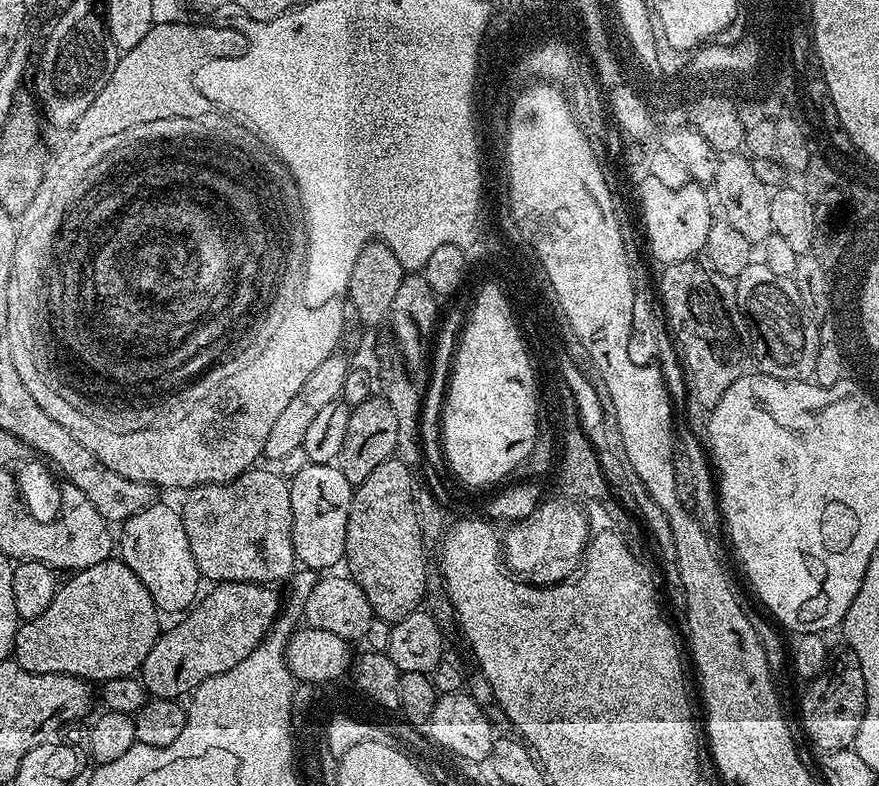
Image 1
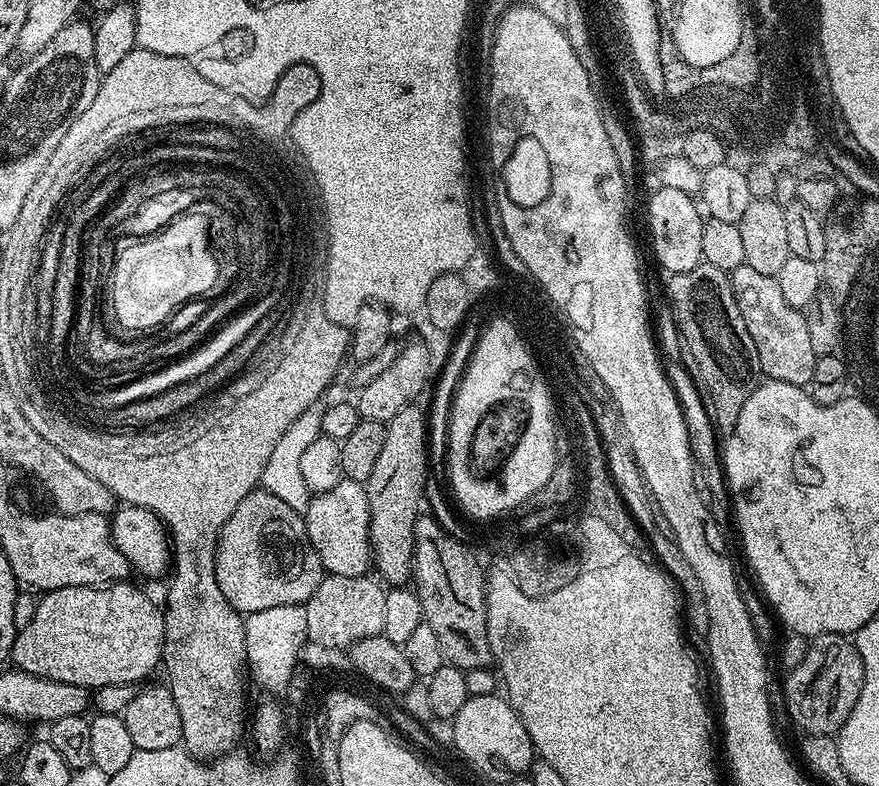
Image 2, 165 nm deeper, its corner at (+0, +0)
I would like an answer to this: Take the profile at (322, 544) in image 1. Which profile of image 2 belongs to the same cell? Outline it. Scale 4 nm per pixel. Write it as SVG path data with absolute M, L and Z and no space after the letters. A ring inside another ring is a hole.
M340 480L332 490L315 493L302 513L308 541L314 546L327 575L363 576L373 563L370 506L367 490L359 480Z

